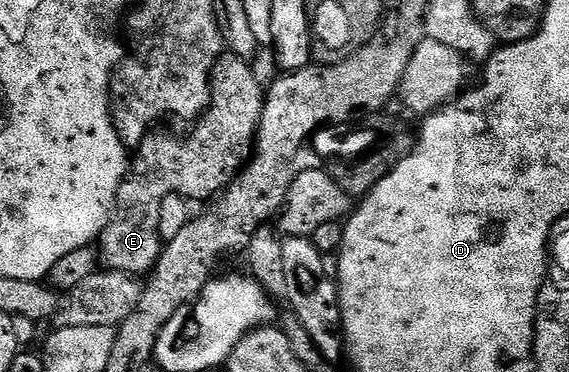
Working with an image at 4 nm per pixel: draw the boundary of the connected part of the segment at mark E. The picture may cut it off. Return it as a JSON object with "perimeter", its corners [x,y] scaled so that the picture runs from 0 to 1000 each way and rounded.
{"perimeter":[[[394,140],[380,161],[373,194],[373,280],[336,339],[337,360],[315,379],[302,358],[262,355],[251,384],[237,403],[225,446],[225,468],[207,503],[204,551],[197,559],[197,586],[172,640],[176,712],[183,723],[199,723],[204,734],[234,739],[265,737],[267,720],[278,707],[285,651],[278,599],[285,567],[285,535],[301,519],[316,519],[323,530],[339,530],[343,540],[364,543],[394,516],[394,505],[415,478],[429,452],[450,376],[450,355],[464,296],[466,231],[457,231],[450,196],[441,185],[438,156],[420,153],[417,142]]]}

